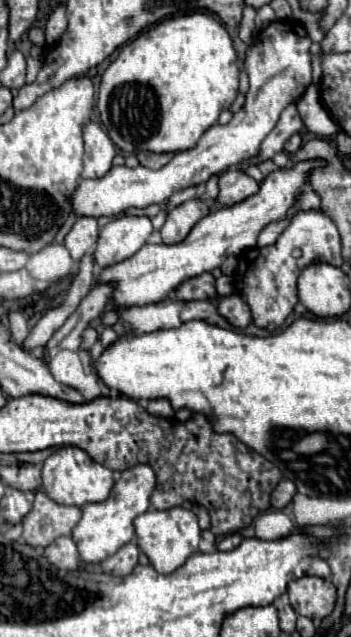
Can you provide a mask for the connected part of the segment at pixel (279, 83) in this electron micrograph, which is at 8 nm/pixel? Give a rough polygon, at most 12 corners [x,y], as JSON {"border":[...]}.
{"border":[[293,20],[245,56],[249,92],[231,122],[159,170],[113,166],[81,180],[77,216],[119,216],[259,152],[311,84],[311,44]]}

